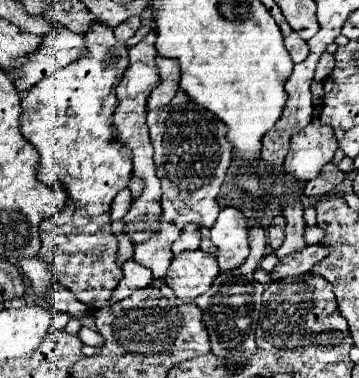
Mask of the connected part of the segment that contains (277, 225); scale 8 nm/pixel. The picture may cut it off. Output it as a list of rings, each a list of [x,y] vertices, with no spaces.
[[[279,215],[269,225],[269,243],[271,243],[271,249],[277,251],[281,247],[283,239],[285,239],[285,217]]]

